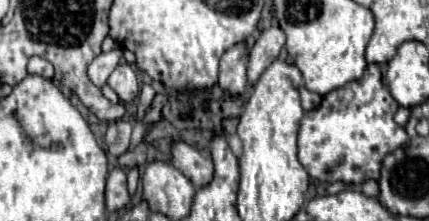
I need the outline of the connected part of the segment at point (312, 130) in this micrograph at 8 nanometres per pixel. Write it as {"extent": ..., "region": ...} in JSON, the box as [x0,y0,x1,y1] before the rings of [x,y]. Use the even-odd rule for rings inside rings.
{"extent":[298,64,408,186],"region":[[[368,64],[364,76],[334,92],[326,94],[316,110],[310,110],[300,120],[298,160],[306,172],[326,184],[346,180],[358,186],[362,180],[378,180],[382,158],[398,146],[404,146],[408,136],[394,122],[398,102],[382,82],[382,72],[376,64]]]}

